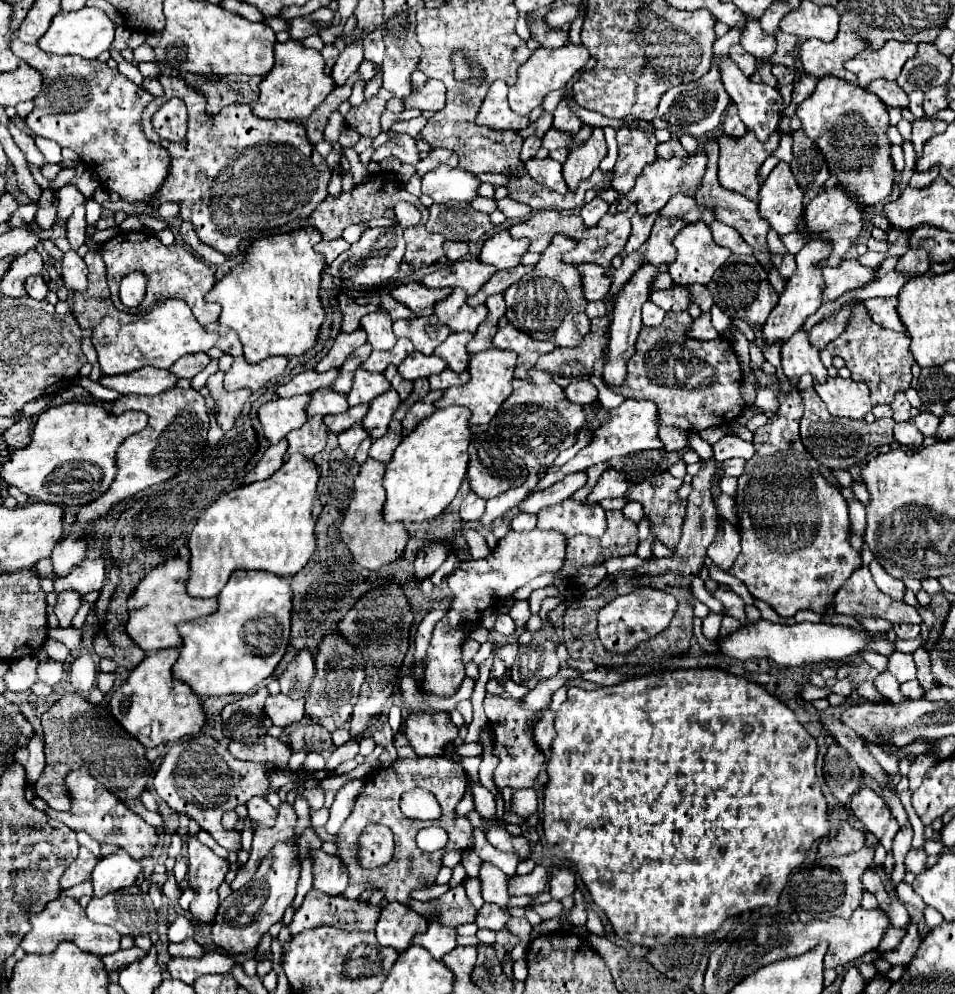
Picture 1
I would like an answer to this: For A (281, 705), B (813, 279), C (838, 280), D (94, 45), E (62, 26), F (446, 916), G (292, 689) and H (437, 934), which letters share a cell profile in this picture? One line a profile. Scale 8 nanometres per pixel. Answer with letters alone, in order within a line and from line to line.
A
B
C
D E
F
G
H

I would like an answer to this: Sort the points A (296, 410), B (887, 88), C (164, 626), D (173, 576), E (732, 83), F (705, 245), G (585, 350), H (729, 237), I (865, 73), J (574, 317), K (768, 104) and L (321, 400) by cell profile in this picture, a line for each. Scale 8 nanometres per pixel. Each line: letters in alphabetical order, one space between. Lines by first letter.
A
B
C D
E K
F
G
H
I
J
L

